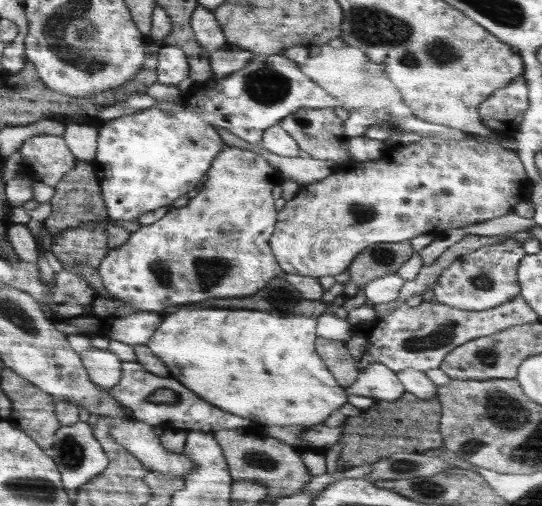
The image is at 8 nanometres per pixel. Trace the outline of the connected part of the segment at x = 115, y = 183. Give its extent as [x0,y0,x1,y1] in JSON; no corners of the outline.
[90,53,354,221]

